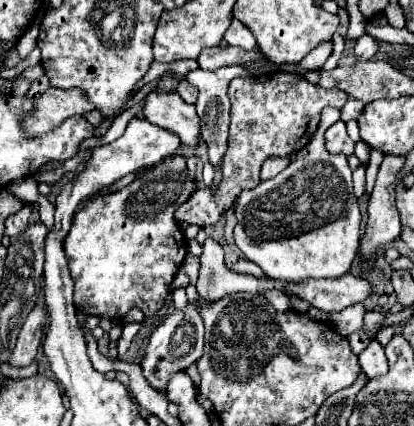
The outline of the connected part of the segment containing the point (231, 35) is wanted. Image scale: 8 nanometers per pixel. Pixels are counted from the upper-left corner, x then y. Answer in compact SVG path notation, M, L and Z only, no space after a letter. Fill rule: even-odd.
M233 18L231 26L227 28L225 40L227 40L231 46L239 46L239 48L243 48L243 50L253 50L253 48L257 48L257 40L253 38L251 30L249 30L243 22L239 22L237 18Z

